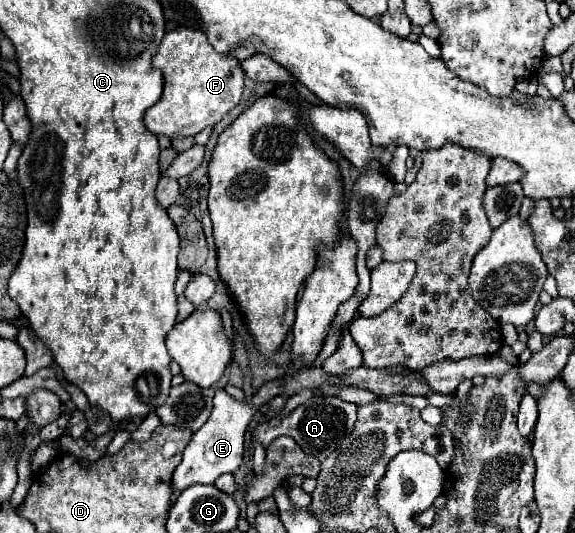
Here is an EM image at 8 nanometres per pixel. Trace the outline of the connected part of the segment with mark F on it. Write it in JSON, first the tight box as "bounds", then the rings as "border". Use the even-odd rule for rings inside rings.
{"bounds":[145,26,245,136],"border":[[[177,26],[167,32],[153,56],[153,66],[163,72],[165,88],[161,100],[145,112],[145,126],[157,136],[195,136],[203,128],[215,126],[241,100],[245,72],[241,70],[239,60],[215,52],[201,30]]]}

